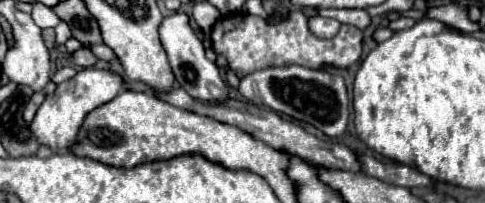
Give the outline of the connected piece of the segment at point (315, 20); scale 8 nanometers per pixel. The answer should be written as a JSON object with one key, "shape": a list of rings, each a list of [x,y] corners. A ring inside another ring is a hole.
{"shape":[[[313,16],[309,18],[309,28],[311,32],[315,32],[315,36],[319,38],[331,38],[339,32],[341,22],[333,20],[333,18],[321,18],[321,16]]]}

